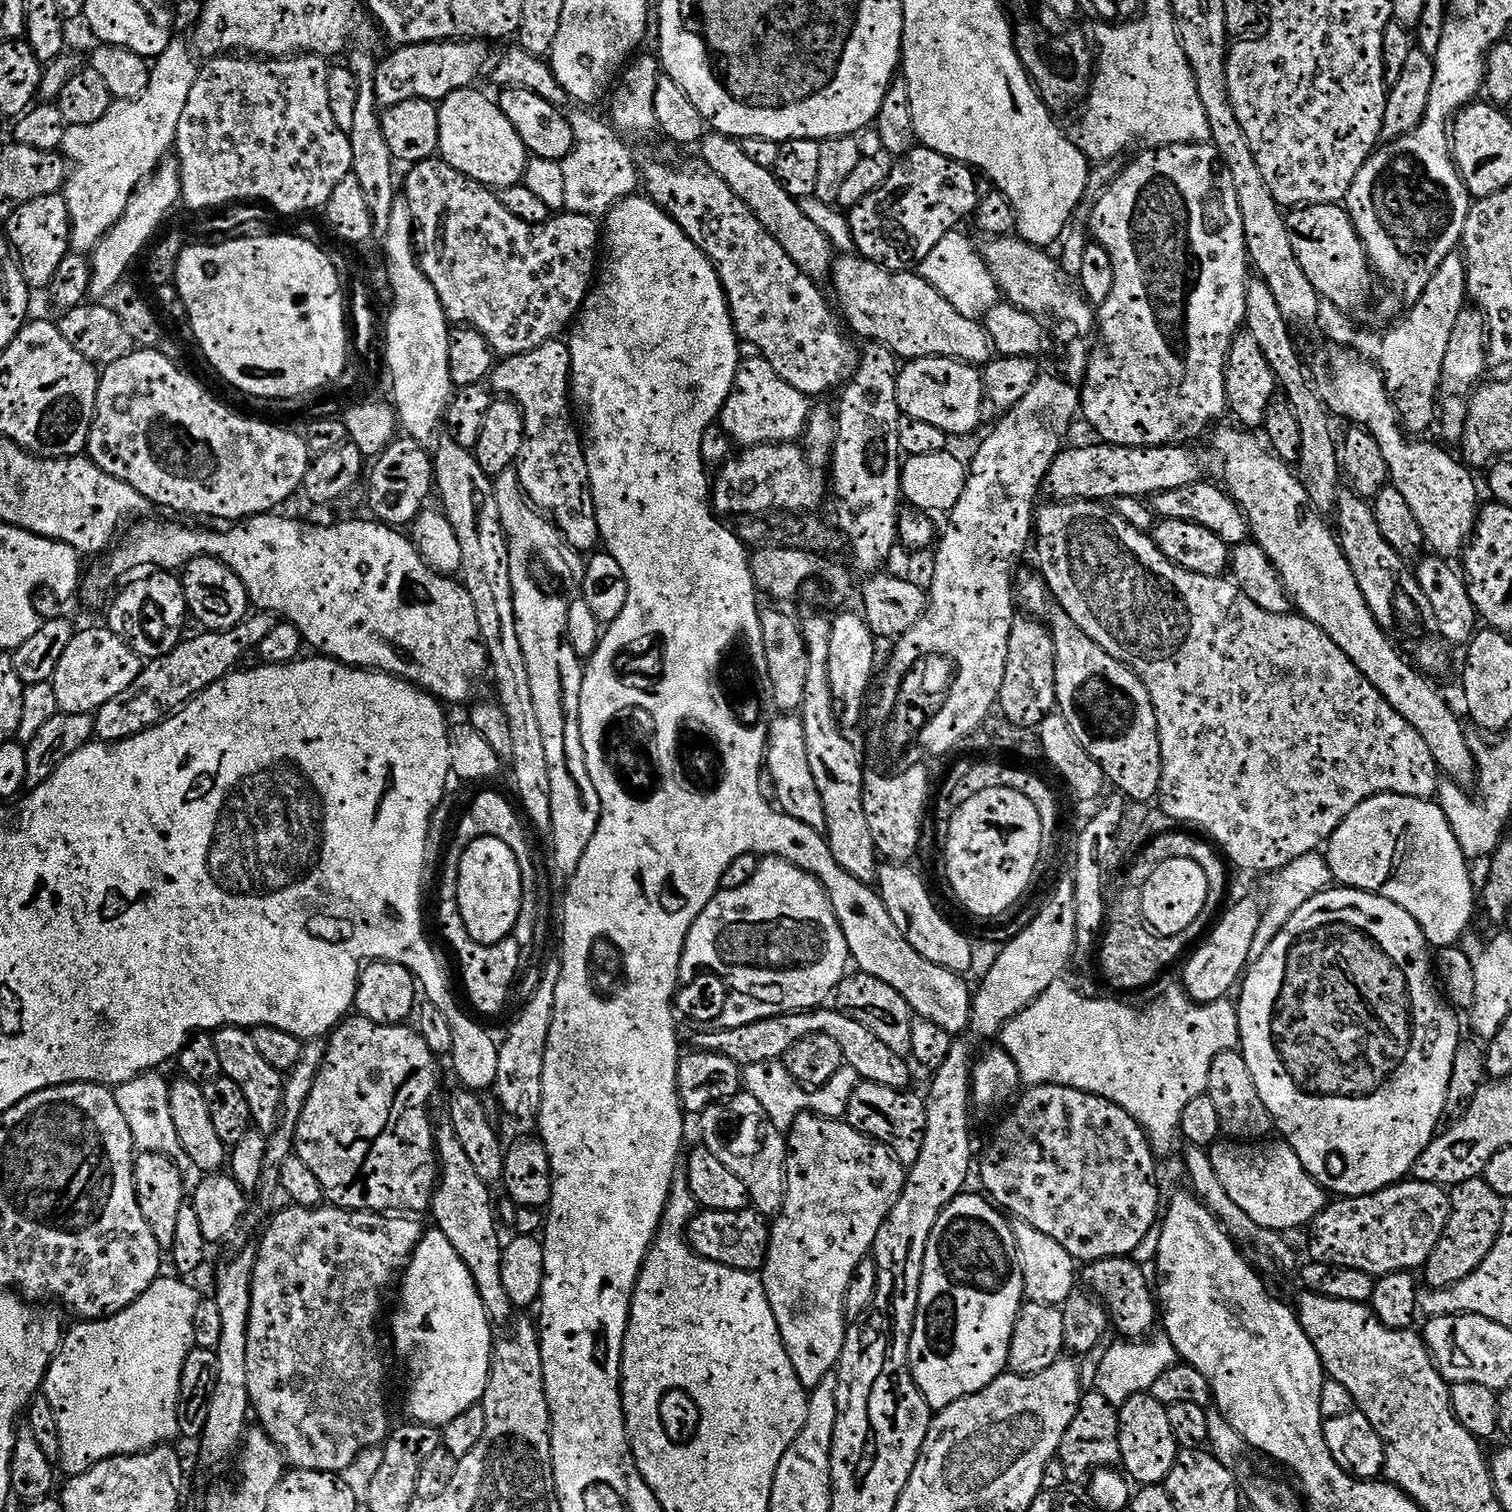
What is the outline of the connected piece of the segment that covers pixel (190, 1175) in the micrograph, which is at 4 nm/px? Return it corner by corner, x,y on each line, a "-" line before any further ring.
145,1074
131,1083
123,1085
119,1093
120,1109
122,1114
126,1114
126,1122
132,1131
132,1137
136,1140
137,1149
145,1153
160,1153
163,1156
171,1157
177,1167
183,1173
185,1181
189,1185
195,1186
200,1183
202,1173
200,1167
184,1152
180,1145
178,1130
174,1126
174,1114
170,1108
170,1098
168,1097
169,1081
159,1080
159,1075

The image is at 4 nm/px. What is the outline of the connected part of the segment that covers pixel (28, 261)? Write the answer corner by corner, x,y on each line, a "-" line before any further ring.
63,195
41,198
17,211
6,225
6,235
28,279
29,289
51,289
60,263
69,255
72,239
72,221

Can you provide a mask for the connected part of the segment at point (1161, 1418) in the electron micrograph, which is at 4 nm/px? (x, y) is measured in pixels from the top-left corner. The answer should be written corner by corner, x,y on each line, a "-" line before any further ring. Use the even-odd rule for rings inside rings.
1137,1398
1125,1405
1119,1413
1120,1418
1120,1459
1122,1468
1125,1473
1137,1485
1140,1486
1160,1486
1165,1482
1164,1479
1171,1477
1178,1467
1178,1457
1181,1455
1182,1449
1176,1442
1174,1436
1174,1426
1170,1426
1170,1418
1168,1417
1168,1408
1165,1407
1159,1399
1144,1400
1148,1398

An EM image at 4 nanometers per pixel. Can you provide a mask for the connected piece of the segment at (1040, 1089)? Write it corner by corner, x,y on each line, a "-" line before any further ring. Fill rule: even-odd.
1038,1084
1027,1089
1028,1093
1016,1104
1016,1109
1001,1122
992,1136
992,1145
984,1156
984,1161
979,1161
978,1176
984,1183
983,1191
1005,1213
1011,1214
1017,1221
1034,1226
1034,1230
1042,1230
1042,1234
1050,1234
1058,1246
1062,1246
1078,1262
1097,1262
1099,1260
1115,1260
1117,1258
1128,1258
1144,1244
1144,1239
1157,1227
1162,1216
1162,1204
1160,1208
1160,1188
1156,1185
1156,1163
1158,1157
1152,1150
1152,1142
1148,1139
1141,1124
1133,1116
1126,1114
1114,1102
1110,1102
1101,1096
1095,1096
1089,1092
1079,1092
1066,1086
1057,1084

